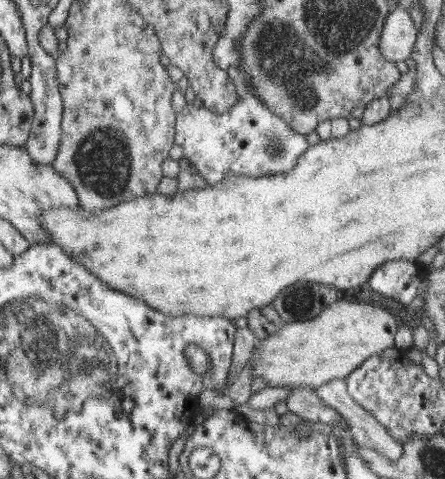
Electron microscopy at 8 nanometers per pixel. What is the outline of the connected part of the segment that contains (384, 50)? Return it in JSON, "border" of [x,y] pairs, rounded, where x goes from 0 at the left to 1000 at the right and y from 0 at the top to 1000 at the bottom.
{"border":[[[890,17],[870,31],[854,71],[856,113],[883,132],[921,121],[939,67],[921,27],[908,17]]]}

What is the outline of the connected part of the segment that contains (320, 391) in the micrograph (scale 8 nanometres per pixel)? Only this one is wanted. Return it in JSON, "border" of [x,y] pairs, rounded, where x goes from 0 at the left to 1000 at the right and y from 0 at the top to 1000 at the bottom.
{"border":[[[778,791],[746,793],[710,808],[708,816],[724,837],[780,877],[807,931],[836,933],[885,962],[906,946],[906,925],[876,910],[870,894],[787,827]]]}

